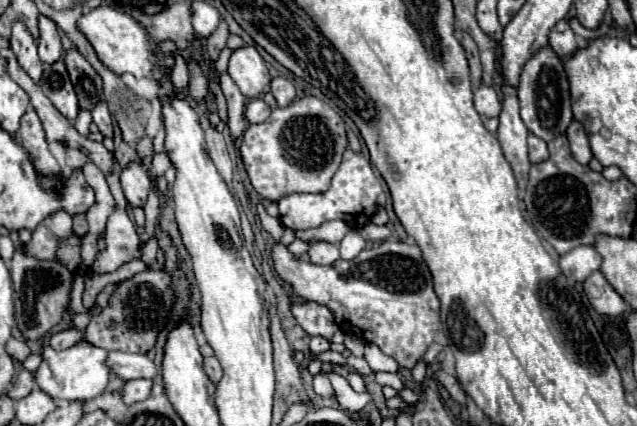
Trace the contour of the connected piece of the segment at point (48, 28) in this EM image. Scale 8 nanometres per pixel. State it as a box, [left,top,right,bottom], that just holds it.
[38,17,64,63]

